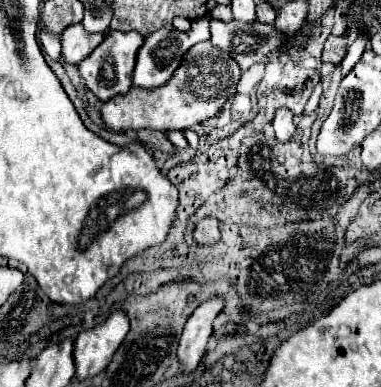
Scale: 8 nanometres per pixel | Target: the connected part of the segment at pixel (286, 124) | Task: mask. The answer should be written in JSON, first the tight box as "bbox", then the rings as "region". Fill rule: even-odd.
{"bbox":[273,107,295,141],"region":[[[285,107],[277,109],[275,111],[275,117],[273,117],[273,129],[275,129],[275,135],[277,135],[277,141],[289,141],[291,135],[295,133],[295,121],[293,121],[293,113]]]}

